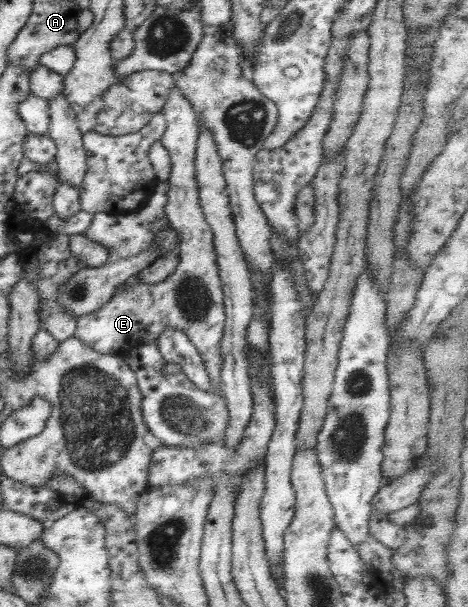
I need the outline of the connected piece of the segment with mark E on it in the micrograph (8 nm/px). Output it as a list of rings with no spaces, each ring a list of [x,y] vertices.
[[[176,83],[168,92],[161,114],[167,126],[159,143],[168,151],[171,159],[165,211],[171,228],[179,235],[180,248],[176,249],[179,254],[178,265],[161,283],[128,281],[129,286],[122,284],[100,309],[77,317],[77,330],[73,337],[81,339],[84,345],[97,353],[120,356],[144,343],[152,343],[165,329],[181,329],[191,339],[205,363],[205,370],[213,381],[213,389],[210,391],[223,396],[219,381],[223,366],[221,339],[226,314],[213,233],[200,208],[195,178],[198,118],[192,104],[182,96]]]

